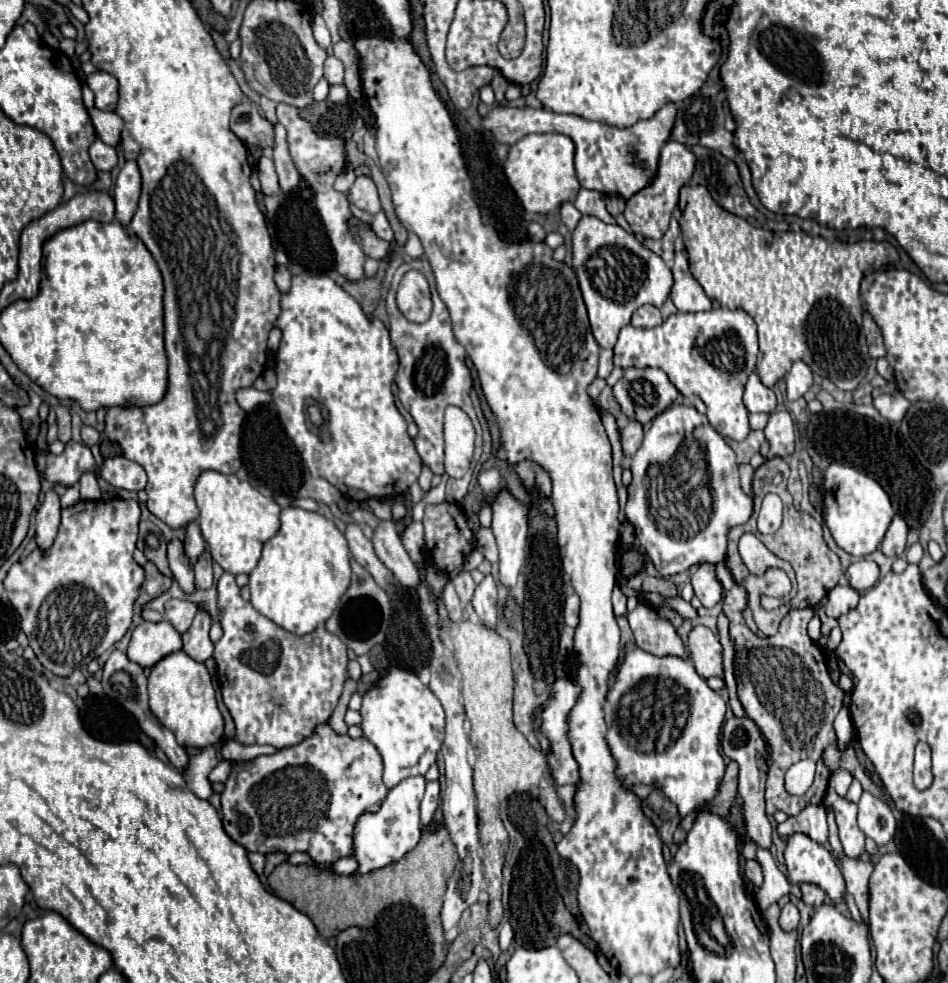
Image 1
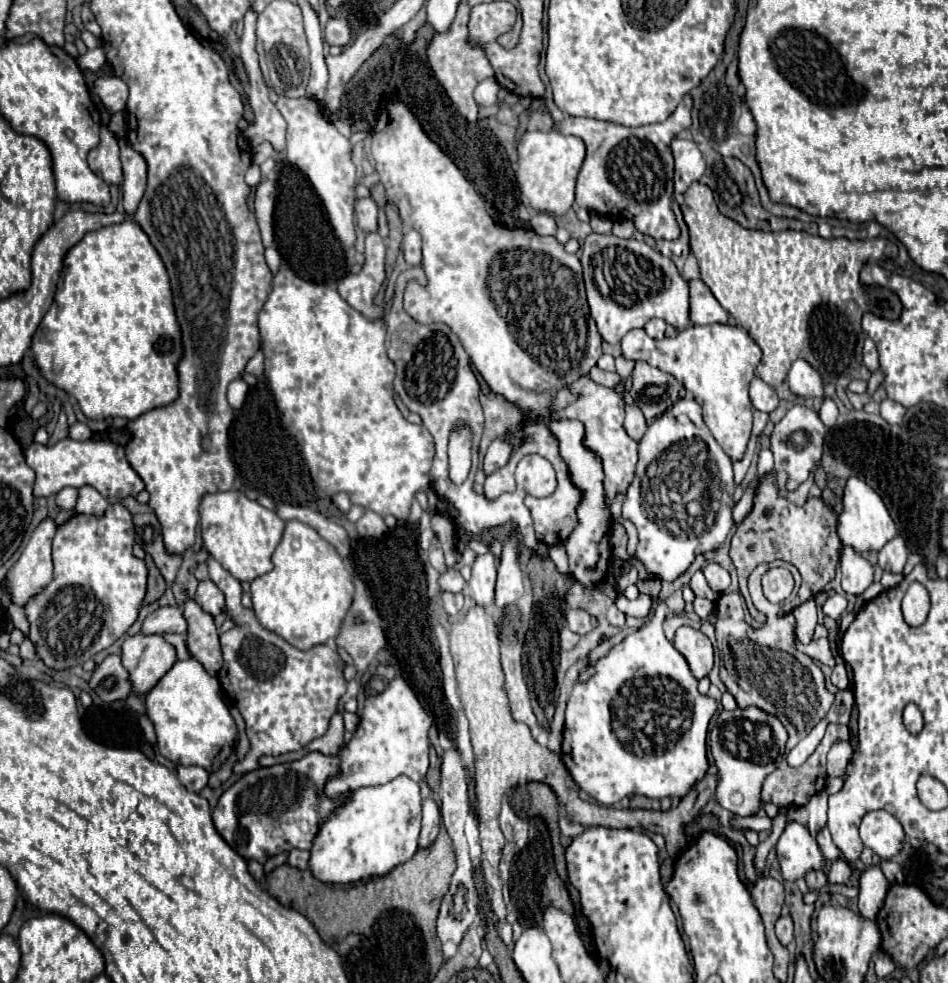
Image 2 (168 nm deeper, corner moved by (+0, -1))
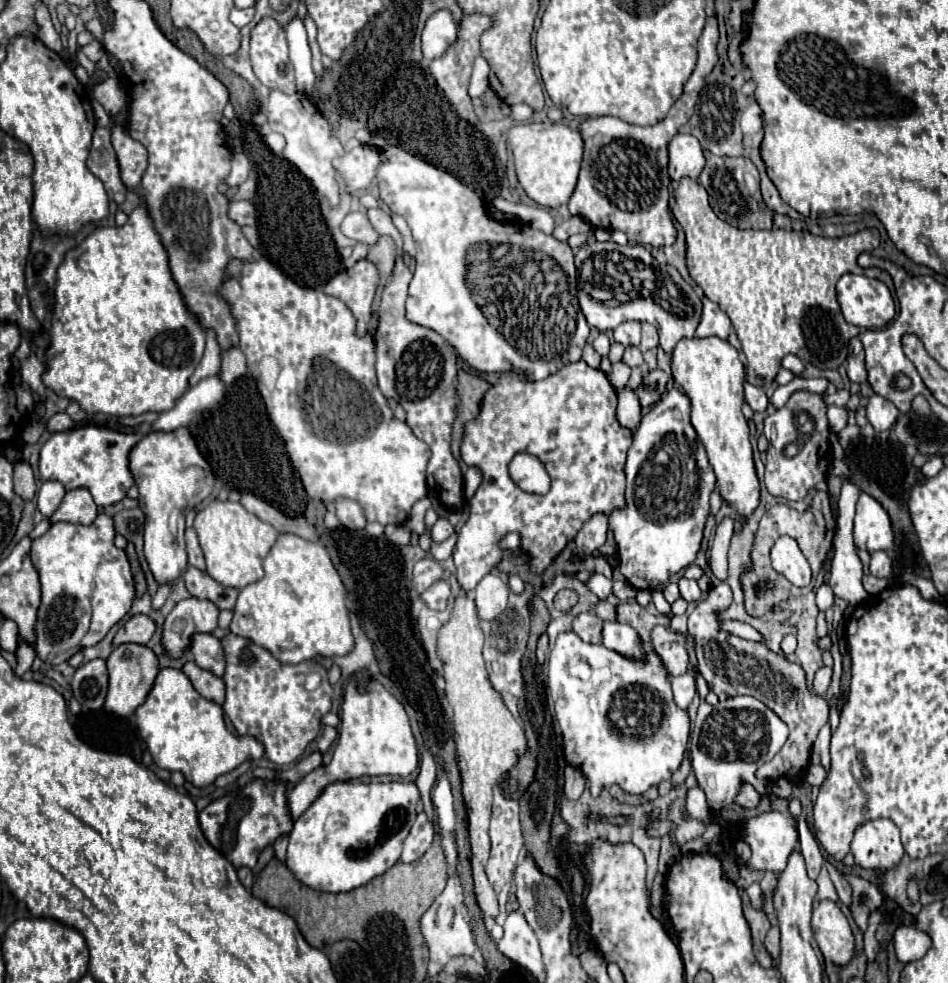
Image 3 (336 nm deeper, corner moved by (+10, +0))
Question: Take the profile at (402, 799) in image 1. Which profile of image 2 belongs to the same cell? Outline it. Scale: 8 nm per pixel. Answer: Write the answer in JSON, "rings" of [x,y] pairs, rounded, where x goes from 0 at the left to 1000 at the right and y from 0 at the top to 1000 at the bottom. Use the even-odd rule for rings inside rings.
{"rings":[[[421,789],[402,800],[372,804],[372,808],[336,840],[326,865],[326,885],[334,895],[349,899],[406,891],[440,867],[442,840],[444,808],[442,798],[434,791]]]}

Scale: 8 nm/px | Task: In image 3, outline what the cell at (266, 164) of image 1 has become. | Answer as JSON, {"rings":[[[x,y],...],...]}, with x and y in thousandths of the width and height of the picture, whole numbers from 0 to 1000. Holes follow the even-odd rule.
{"rings":[[[244,204],[242,221],[252,229],[269,229],[271,227],[271,213],[265,204]]]}

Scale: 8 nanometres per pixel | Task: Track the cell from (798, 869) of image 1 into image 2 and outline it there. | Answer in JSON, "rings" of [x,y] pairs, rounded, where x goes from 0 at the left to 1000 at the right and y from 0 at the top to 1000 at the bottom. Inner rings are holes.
{"rings":[[[832,836],[818,861],[824,889],[828,895],[839,897],[853,885],[864,885],[870,873],[862,861],[862,855],[843,836]]]}

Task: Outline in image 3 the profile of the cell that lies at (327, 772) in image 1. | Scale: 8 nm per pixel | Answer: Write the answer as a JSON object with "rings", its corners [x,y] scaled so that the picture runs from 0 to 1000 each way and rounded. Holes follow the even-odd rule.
{"rings":[[[267,792],[256,799],[248,807],[239,807],[227,815],[223,815],[212,827],[210,837],[218,851],[218,856],[237,870],[248,884],[252,882],[269,882],[271,870],[288,860],[296,849],[305,849],[309,843],[309,833],[305,833],[303,821],[303,805],[305,799],[292,792]]]}

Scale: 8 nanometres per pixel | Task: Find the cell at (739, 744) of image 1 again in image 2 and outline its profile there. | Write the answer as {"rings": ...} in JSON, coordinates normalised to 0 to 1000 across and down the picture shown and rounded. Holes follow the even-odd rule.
{"rings":[[[799,718],[777,720],[773,724],[761,722],[754,728],[750,749],[748,749],[748,761],[754,779],[758,783],[756,785],[758,798],[756,798],[754,812],[765,824],[780,830],[794,830],[801,826],[805,793],[826,773],[830,751],[832,751],[830,743],[822,734],[822,730],[809,726]]]}

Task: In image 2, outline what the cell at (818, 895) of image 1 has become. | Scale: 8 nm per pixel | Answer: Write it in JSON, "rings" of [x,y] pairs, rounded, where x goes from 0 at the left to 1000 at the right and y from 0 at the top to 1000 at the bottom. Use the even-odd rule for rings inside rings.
{"rings":[[[853,885],[853,887],[849,889],[849,895],[851,895],[851,899],[853,899],[855,903],[862,903],[862,905],[872,899],[872,893],[870,893],[870,887],[868,887],[868,885]]]}

